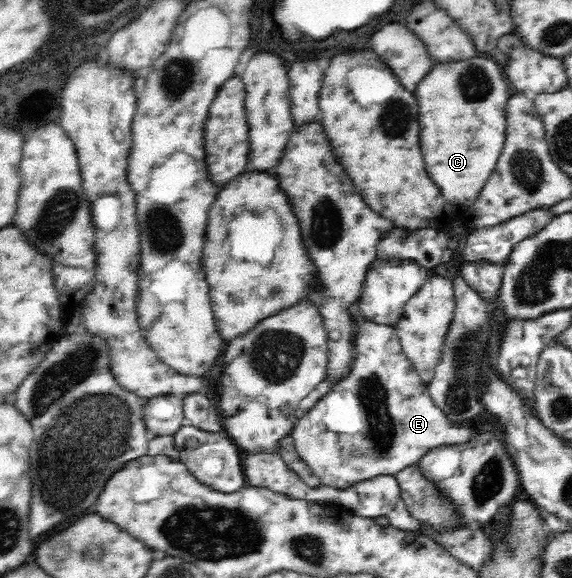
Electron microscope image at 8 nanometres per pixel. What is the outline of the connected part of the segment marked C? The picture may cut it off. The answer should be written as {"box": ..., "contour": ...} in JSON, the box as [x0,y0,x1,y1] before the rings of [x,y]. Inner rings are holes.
{"box":[414,56,515,217],"contour":[[[474,56],[467,60],[459,60],[457,62],[441,62],[433,65],[433,68],[424,76],[424,79],[416,86],[414,95],[416,96],[419,106],[419,124],[421,124],[421,150],[425,154],[425,168],[427,174],[433,179],[433,182],[441,189],[441,194],[447,199],[450,213],[452,217],[458,211],[466,211],[471,208],[476,198],[479,196],[487,178],[493,174],[495,166],[497,166],[497,158],[501,156],[504,149],[506,139],[505,130],[507,130],[506,106],[507,101],[515,94],[515,90],[508,82],[503,67],[493,58],[485,56]]]}

